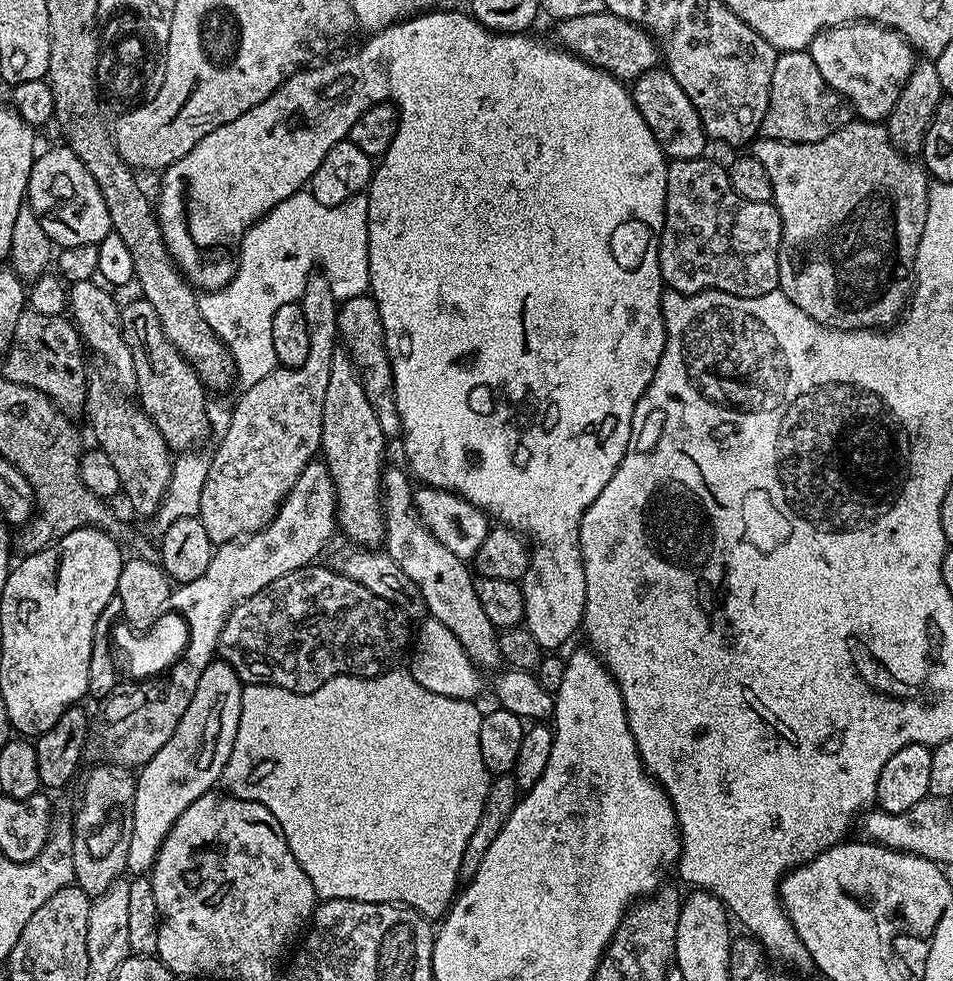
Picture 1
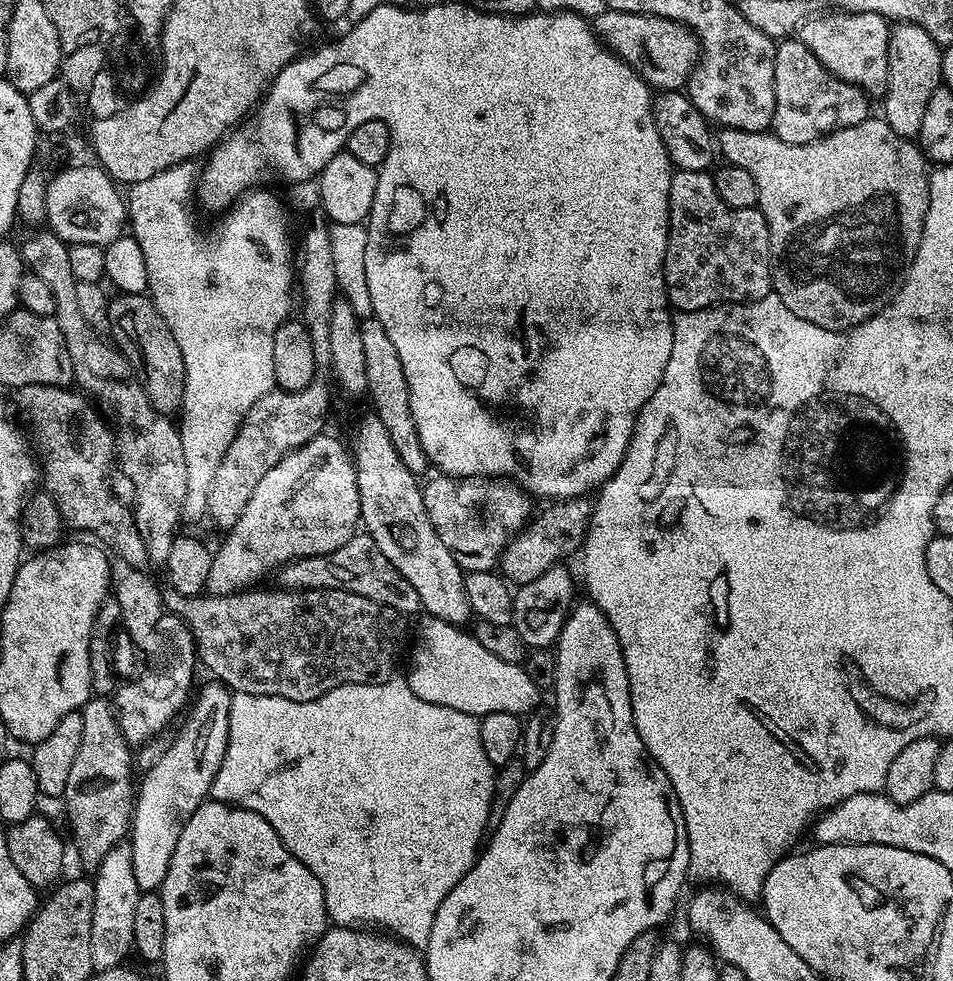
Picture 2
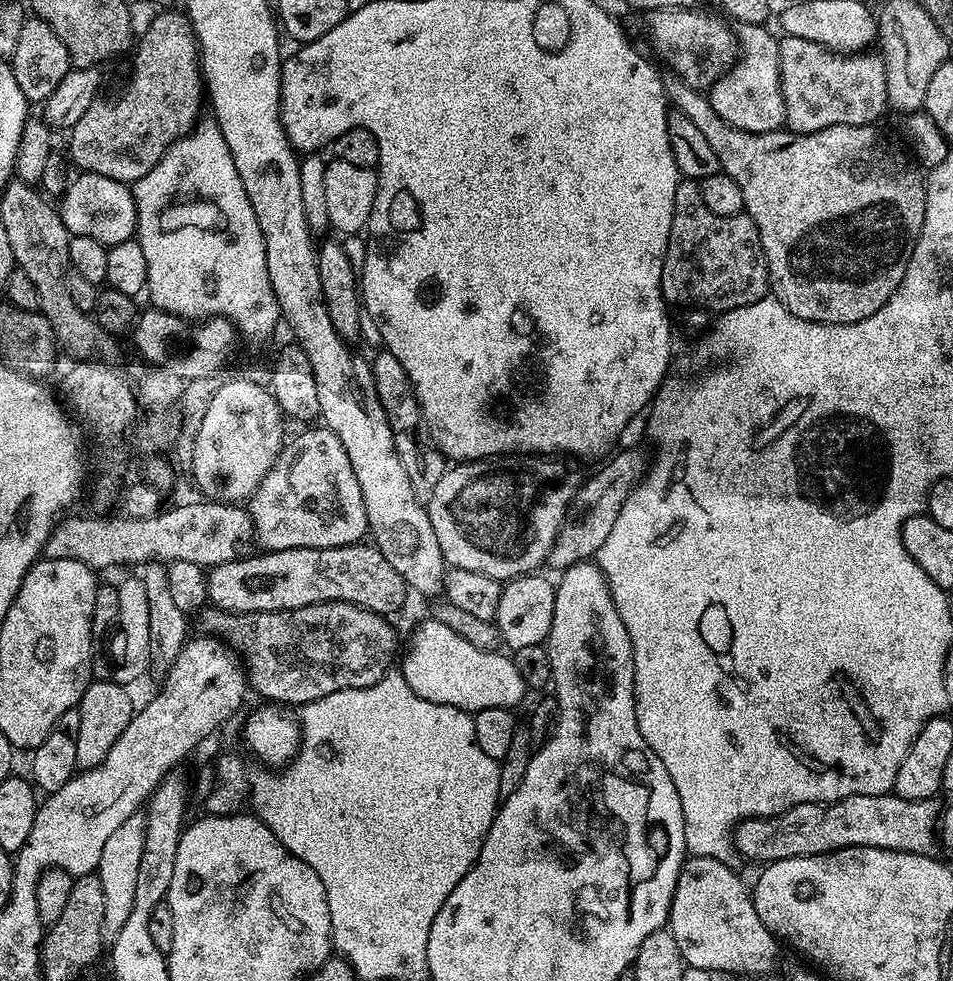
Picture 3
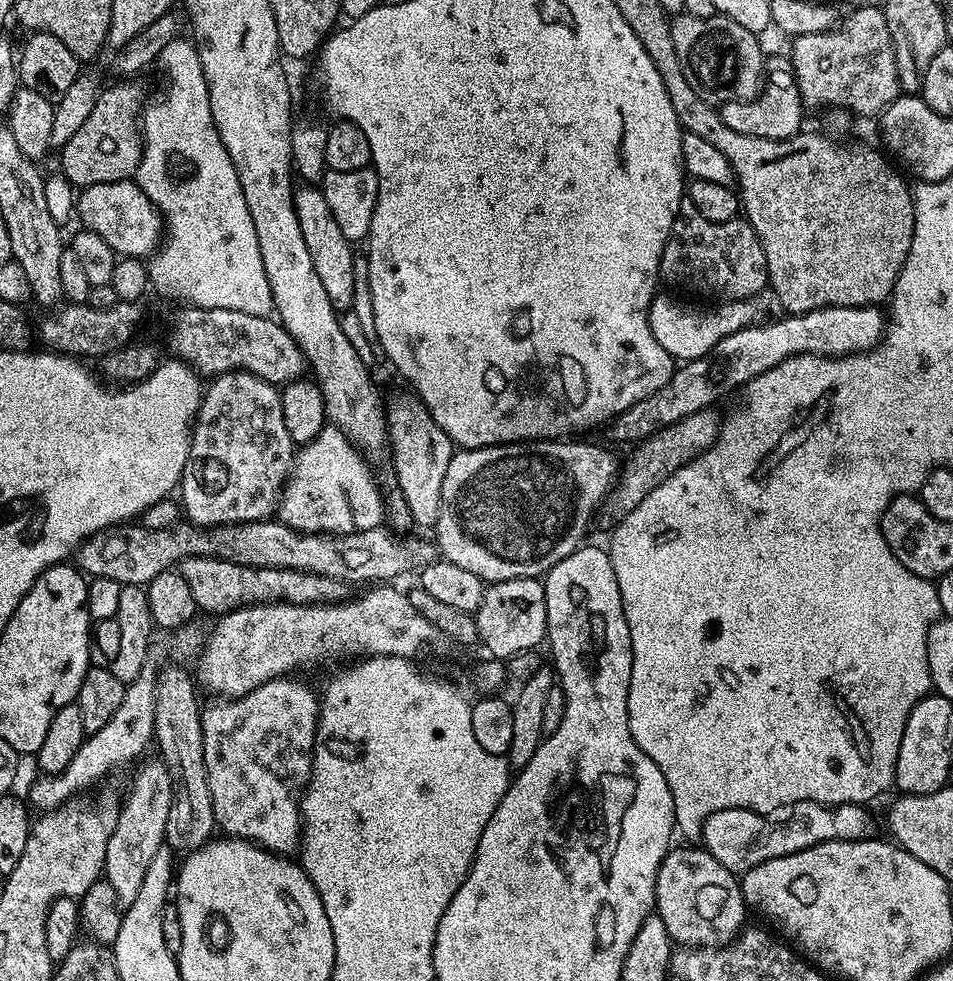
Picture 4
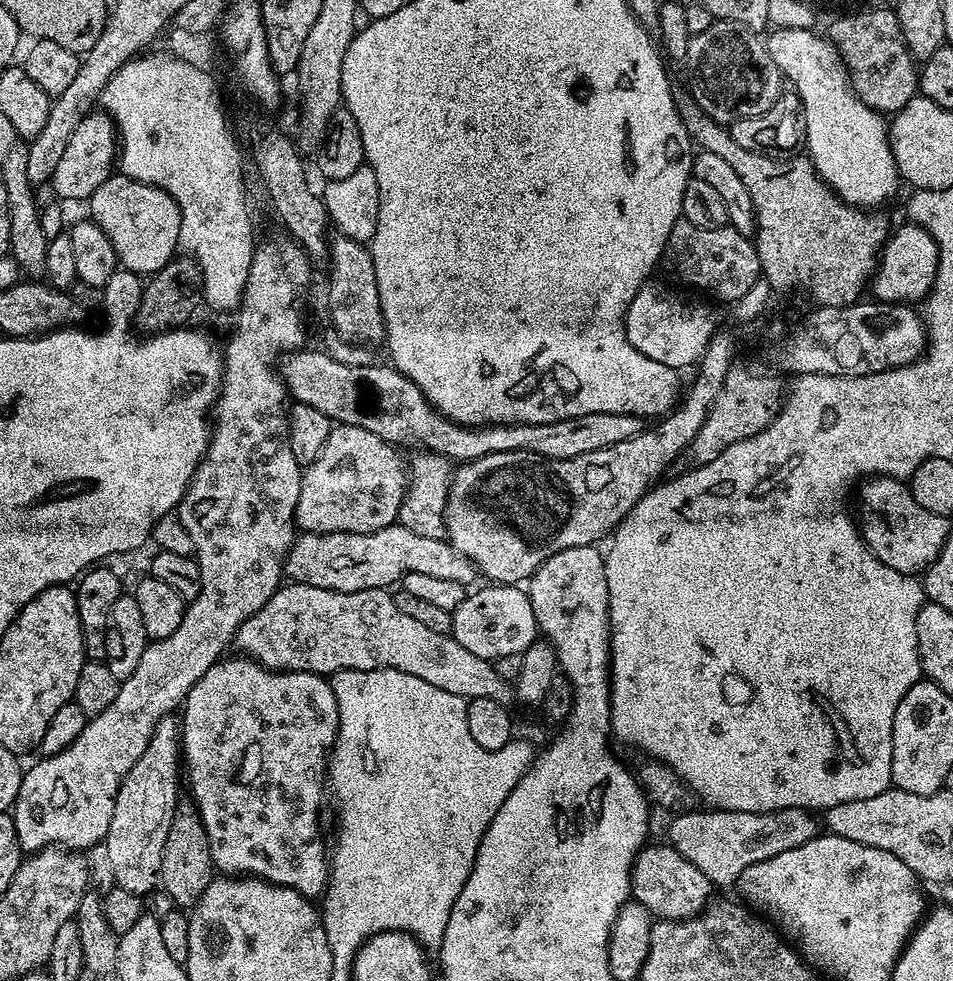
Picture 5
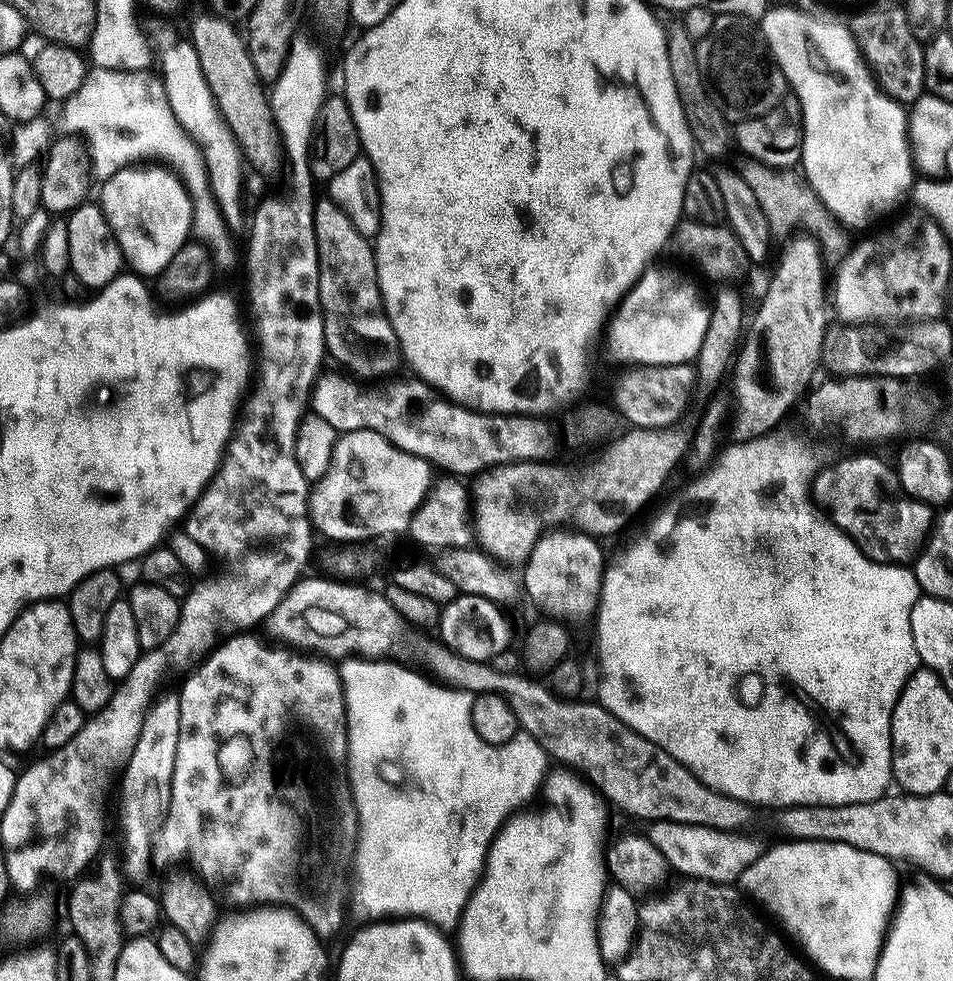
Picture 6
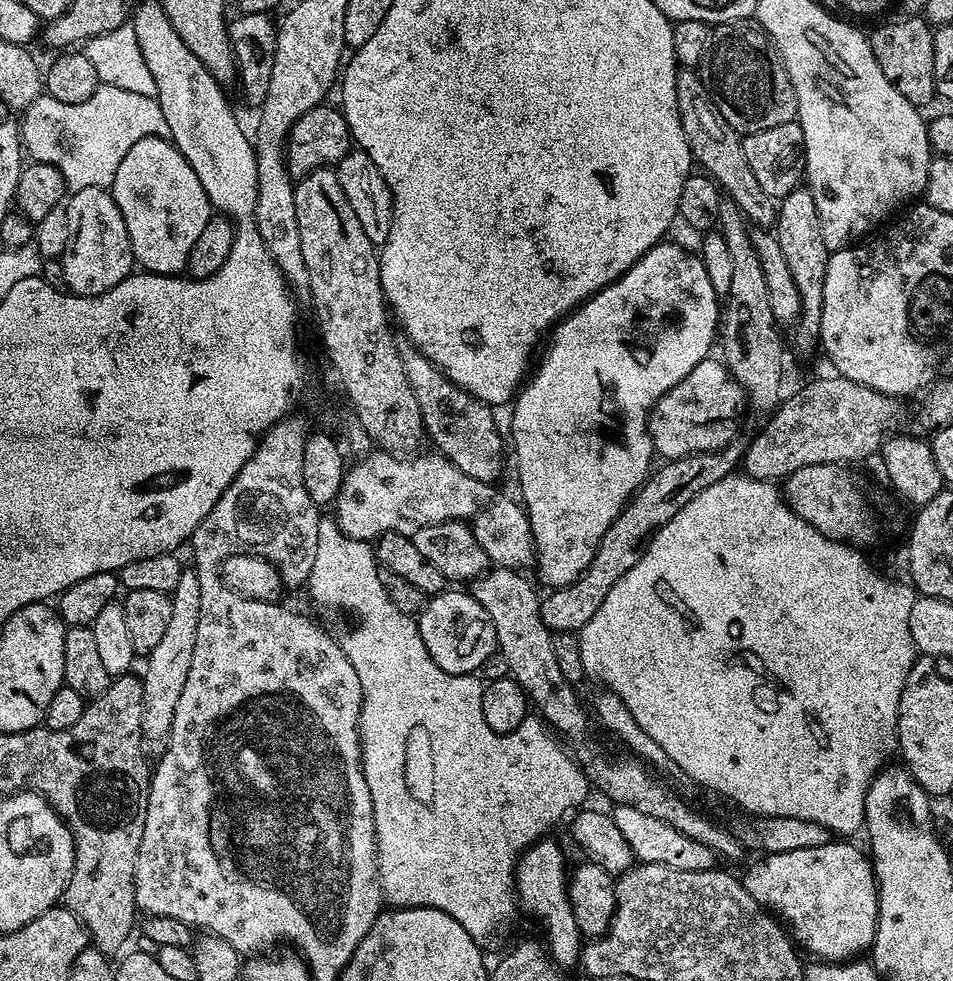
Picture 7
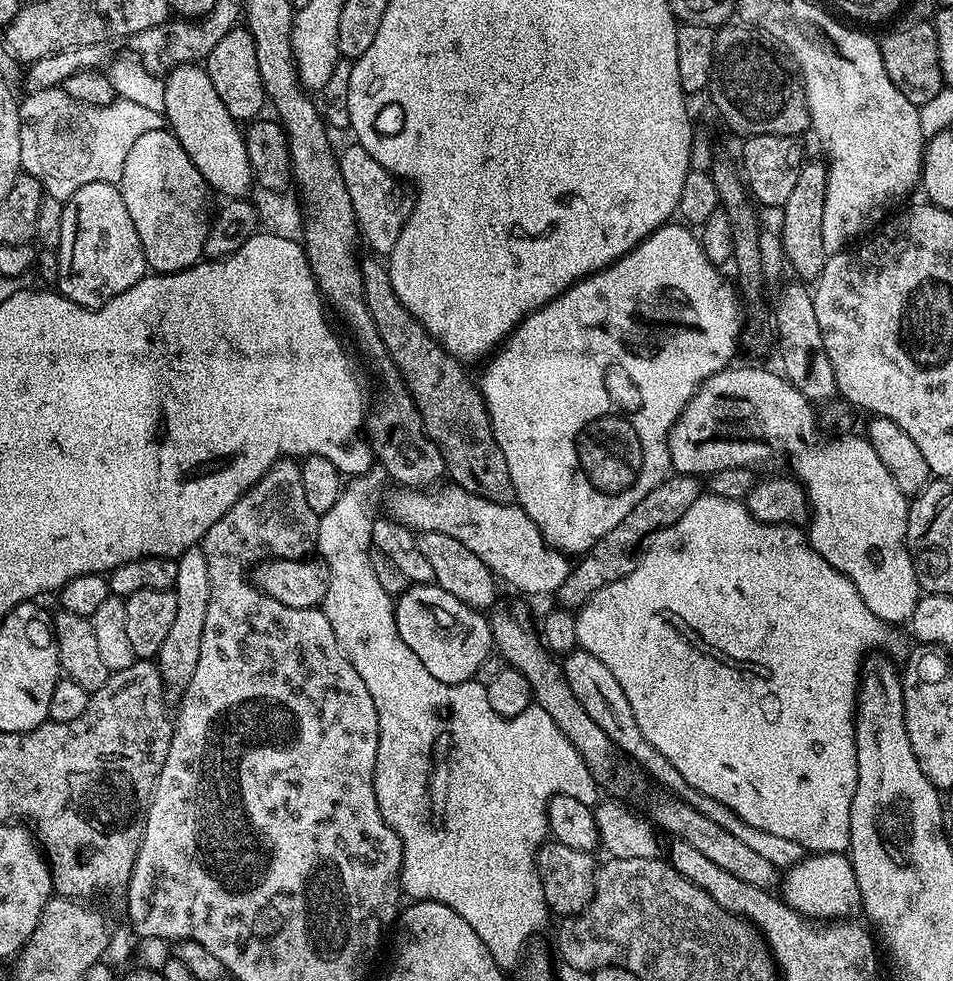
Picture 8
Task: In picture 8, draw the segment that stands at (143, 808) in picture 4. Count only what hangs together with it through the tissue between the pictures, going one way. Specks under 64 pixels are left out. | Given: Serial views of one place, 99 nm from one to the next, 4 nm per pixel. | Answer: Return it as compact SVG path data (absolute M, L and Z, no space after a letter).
M203 547L188 548L176 560L178 578L176 579L176 601L178 611L174 613L174 622L166 633L166 642L162 642L158 667L164 680L165 689L183 690L187 688L194 670L198 670L198 654L202 654L202 630L206 630L206 610L210 606L210 570L206 566L206 554Z

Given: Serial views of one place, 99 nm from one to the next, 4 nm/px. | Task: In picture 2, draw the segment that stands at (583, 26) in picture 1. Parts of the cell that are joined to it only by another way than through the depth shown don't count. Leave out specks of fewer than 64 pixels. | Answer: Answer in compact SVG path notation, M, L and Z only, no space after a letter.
M608 8L594 19L594 31L608 51L640 73L640 77L656 90L683 89L700 60L700 43L696 35L670 18Z

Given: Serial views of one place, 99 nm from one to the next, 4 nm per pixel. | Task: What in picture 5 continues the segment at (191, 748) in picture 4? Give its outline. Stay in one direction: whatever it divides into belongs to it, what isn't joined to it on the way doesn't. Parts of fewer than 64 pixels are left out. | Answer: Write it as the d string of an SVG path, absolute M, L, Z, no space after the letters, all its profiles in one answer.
M181 799L172 811L170 830L166 834L160 859L159 887L161 889L164 887L168 891L169 898L176 903L173 905L191 906L204 893L204 887L207 886L213 872L212 847L208 841L200 812L191 799Z

